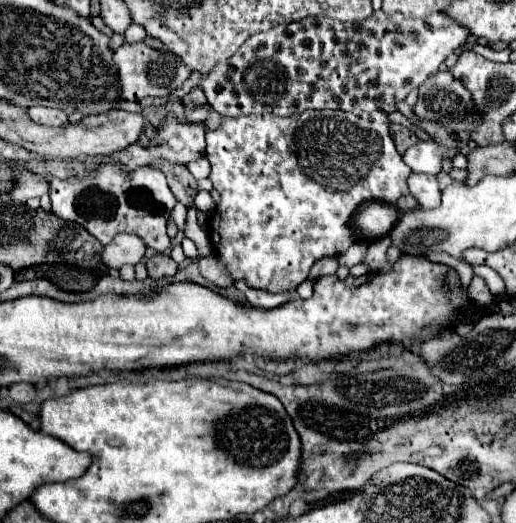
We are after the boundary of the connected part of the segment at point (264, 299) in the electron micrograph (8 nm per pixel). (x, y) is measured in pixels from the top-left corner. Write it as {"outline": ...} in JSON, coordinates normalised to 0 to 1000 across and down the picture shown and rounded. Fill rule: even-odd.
{"outline":[[[457,537],[453,545],[477,564],[477,572],[481,572],[481,579],[484,579],[488,587],[504,587],[504,591],[531,591],[531,587],[543,587],[547,579],[554,579],[554,576],[566,568],[566,556],[527,564],[527,560],[516,560],[516,556],[484,553],[484,549],[473,545],[469,537]]]}

